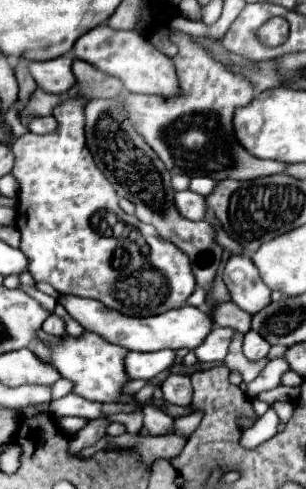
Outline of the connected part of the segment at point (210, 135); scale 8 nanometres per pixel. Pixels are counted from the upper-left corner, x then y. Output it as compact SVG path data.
M172 31L170 37L180 49L178 55L172 59L176 61L182 97L166 101L154 95L134 95L134 93L124 95L126 101L124 107L128 109L134 127L138 129L138 133L142 133L146 143L158 153L166 169L170 173L182 173L188 177L206 175L216 181L220 179L244 181L284 173L288 163L254 157L238 143L234 135L232 125L234 111L246 107L254 99L252 85L244 77L224 69L222 63L214 61L210 53L204 47L196 45L188 35Z

